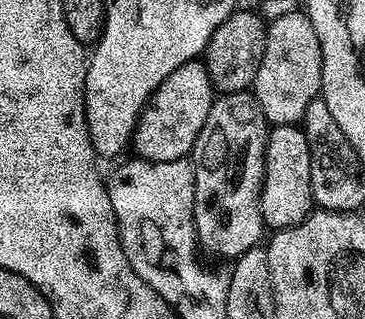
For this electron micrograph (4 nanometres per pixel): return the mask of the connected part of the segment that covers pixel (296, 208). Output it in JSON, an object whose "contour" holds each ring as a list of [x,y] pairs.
{"contour":[[[301,125],[270,126],[266,136],[264,180],[260,196],[263,227],[271,231],[298,226],[312,212],[312,160],[308,156],[308,140]]]}

